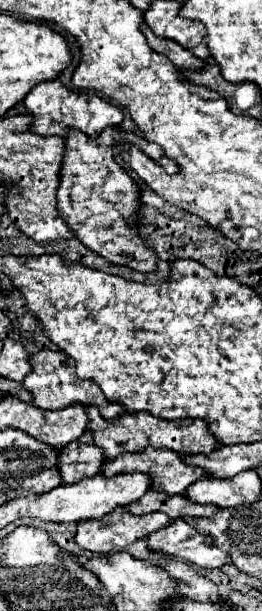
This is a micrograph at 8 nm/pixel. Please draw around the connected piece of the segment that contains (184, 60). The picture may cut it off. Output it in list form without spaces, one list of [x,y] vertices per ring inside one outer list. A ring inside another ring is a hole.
[[[142,24],[142,32],[144,32],[150,48],[156,50],[156,52],[166,54],[176,68],[180,68],[180,70],[202,70],[202,68],[206,66],[206,60],[196,58],[190,50],[182,48],[182,46],[180,46],[178,42],[174,42],[174,40],[158,38],[146,24]]]

